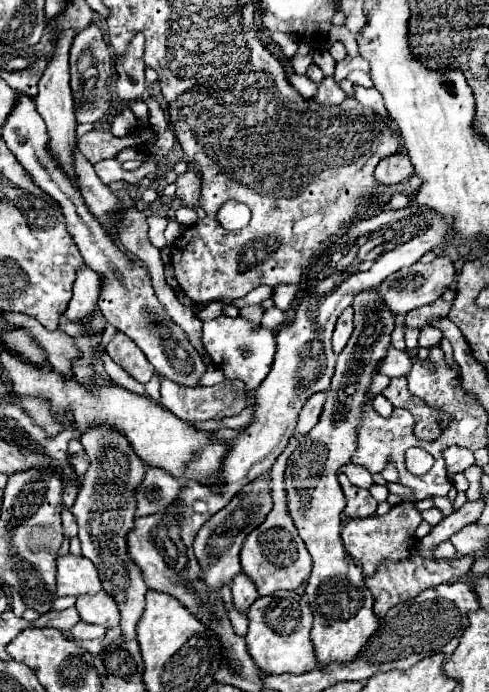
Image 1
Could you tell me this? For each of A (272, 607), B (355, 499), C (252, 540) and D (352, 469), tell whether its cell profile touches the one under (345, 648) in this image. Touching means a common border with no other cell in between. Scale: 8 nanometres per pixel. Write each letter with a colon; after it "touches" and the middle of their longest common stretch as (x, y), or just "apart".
A: touches (311, 627)
B: touches (342, 493)
C: touches (292, 518)
D: touches (343, 465)

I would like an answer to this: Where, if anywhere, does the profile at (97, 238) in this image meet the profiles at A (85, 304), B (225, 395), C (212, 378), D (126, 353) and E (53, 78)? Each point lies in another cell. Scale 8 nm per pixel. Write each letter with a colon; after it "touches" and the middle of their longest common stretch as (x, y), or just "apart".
A: touches (101, 283)
B: touches (179, 383)
C: touches (202, 375)
D: touches (140, 349)
E: touches (47, 145)

